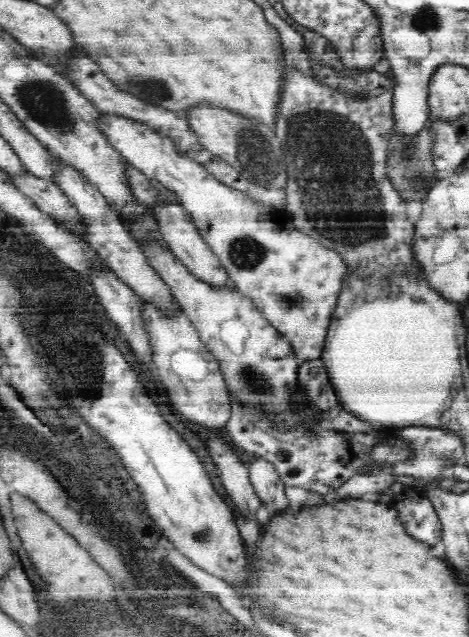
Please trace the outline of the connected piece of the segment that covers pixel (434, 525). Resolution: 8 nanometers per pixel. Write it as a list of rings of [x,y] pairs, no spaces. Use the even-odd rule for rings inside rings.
[[[417,489],[411,492],[398,494],[395,500],[385,501],[382,499],[384,492],[380,495],[380,501],[391,506],[398,506],[400,520],[408,524],[408,532],[416,536],[418,540],[428,540],[428,544],[438,544],[442,540],[443,524],[437,515],[433,504],[427,496]]]

